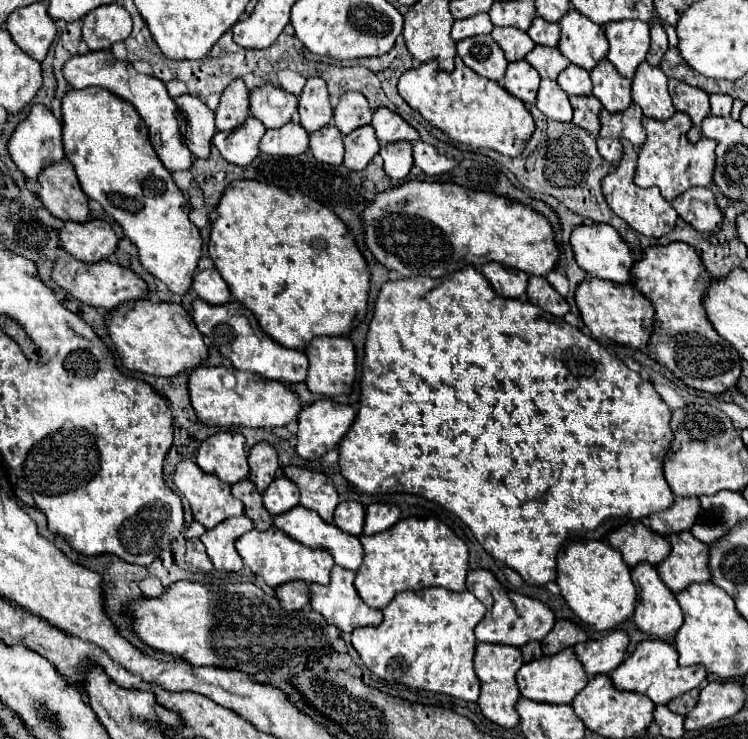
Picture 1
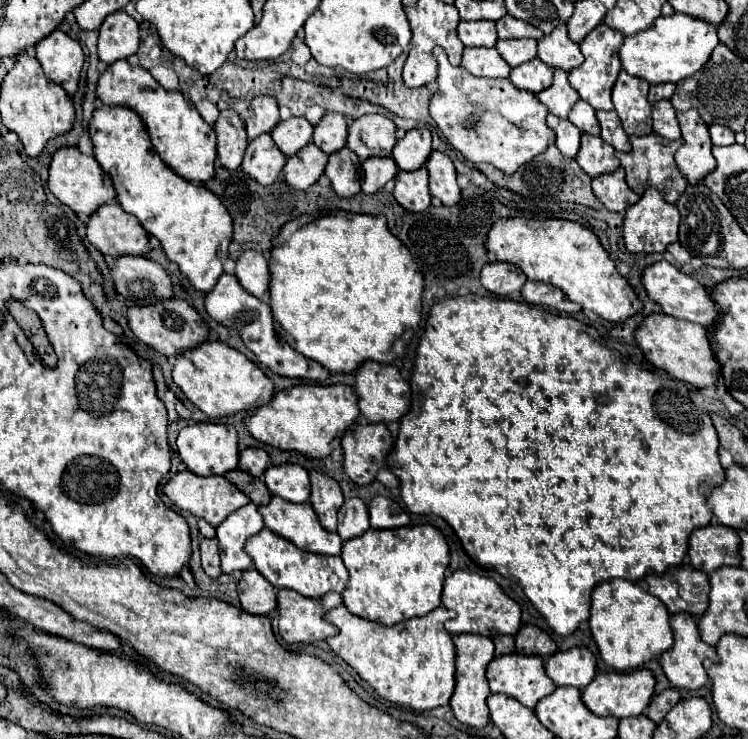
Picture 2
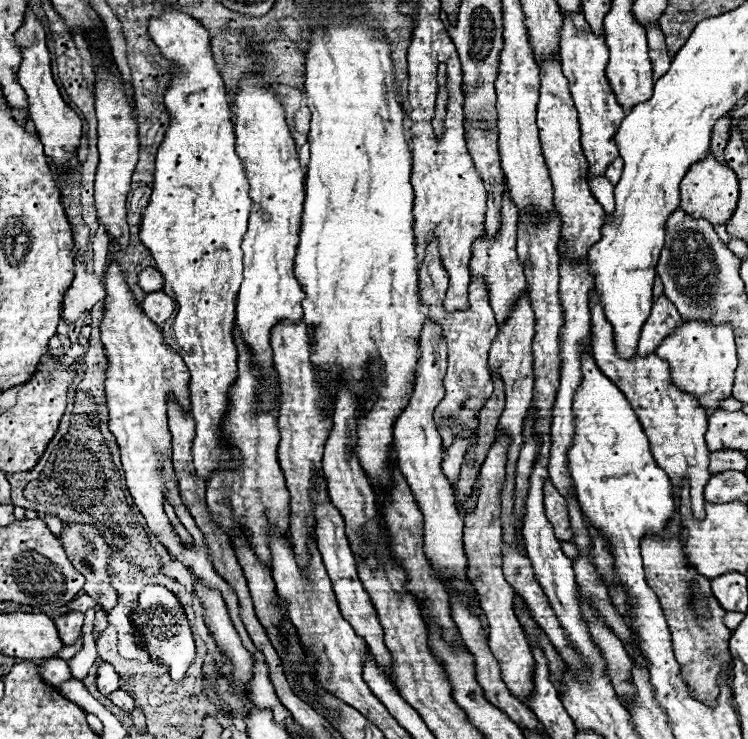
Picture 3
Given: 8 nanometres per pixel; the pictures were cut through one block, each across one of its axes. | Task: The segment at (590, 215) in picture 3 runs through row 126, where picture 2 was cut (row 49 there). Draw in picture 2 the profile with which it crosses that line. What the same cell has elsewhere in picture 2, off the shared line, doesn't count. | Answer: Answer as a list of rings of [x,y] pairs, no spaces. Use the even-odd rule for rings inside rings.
[[[560,24],[552,30],[552,34],[544,36],[538,42],[538,58],[552,68],[562,68],[570,72],[572,68],[578,68],[584,60],[580,48],[576,42],[570,40],[566,24]]]

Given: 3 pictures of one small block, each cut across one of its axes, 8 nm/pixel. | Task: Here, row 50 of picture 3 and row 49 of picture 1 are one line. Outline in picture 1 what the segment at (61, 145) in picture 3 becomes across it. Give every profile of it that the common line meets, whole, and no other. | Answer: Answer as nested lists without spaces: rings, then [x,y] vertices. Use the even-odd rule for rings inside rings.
[[[48,2],[14,10],[6,22],[14,42],[34,60],[42,62],[56,38],[56,24],[48,16]]]

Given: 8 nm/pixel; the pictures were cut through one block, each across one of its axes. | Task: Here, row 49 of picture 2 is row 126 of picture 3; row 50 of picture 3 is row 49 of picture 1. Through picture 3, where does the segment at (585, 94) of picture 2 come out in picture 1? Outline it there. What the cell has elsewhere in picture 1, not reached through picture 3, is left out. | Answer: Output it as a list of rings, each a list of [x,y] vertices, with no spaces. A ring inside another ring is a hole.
[[[570,10],[562,20],[562,38],[560,38],[560,52],[576,66],[584,70],[592,70],[600,60],[608,54],[608,40],[604,30],[588,20],[584,14]]]

